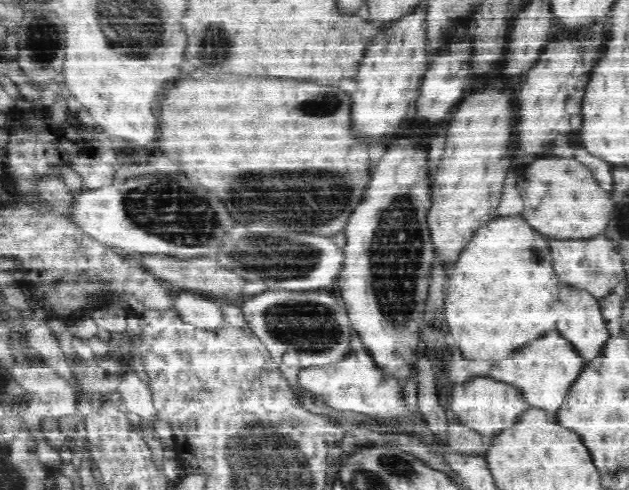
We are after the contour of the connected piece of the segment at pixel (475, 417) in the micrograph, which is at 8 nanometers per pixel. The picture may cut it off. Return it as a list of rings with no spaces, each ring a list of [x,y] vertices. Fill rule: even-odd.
[[[490,378],[473,379],[467,384],[451,388],[451,404],[447,412],[450,417],[455,417],[479,434],[494,438],[501,430],[513,425],[520,413],[530,409],[517,391],[511,385]]]

